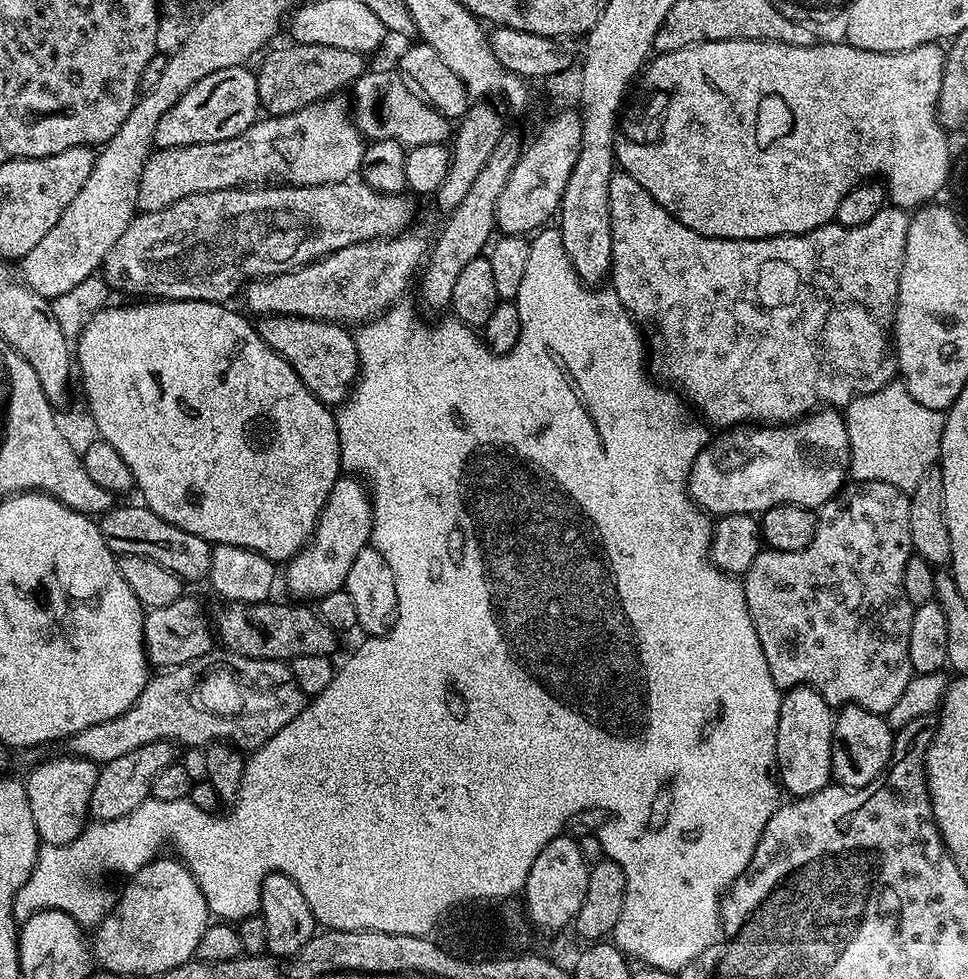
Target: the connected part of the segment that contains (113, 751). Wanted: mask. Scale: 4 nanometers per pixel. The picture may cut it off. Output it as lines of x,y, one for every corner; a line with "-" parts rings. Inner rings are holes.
227,650
218,652
161,671
153,680
151,677
125,712
78,733
74,740
80,751
77,753
107,766
114,758
122,758
122,754
155,740
167,740
176,746
227,742
236,750
261,748
300,713
306,697
297,689
285,661
259,660

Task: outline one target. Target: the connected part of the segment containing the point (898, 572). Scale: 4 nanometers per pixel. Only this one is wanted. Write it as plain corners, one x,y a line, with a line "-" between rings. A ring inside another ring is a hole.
852,482
840,489
831,500
821,504
816,518
814,538
802,550
793,552
774,552
762,550
750,562
748,571
743,573
742,583
744,597
750,618
754,622
754,630
758,634
758,642
762,646
762,654
766,654
766,662
770,666
770,674
777,688
813,688
828,704
833,706
851,706
865,708
868,712
887,714
890,706
902,698
902,690
913,678
912,663
908,647
910,646
910,622
914,606
906,598
902,586
902,574
906,574
906,562
913,556
912,539
910,538
910,499
902,490
890,486
886,482

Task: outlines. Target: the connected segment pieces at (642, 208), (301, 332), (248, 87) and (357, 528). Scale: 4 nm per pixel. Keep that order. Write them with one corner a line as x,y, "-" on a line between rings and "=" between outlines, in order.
614,174
610,177
608,201
610,202
610,218
612,219
612,271
610,273
610,280
611,283
616,283
616,292
620,295
618,297
618,303
643,331
644,328
648,331
648,344
652,347
653,370
658,375
665,376
668,380
676,380
677,386
688,395
689,402
710,423
717,424
720,430
732,430
737,426
784,426
789,422
796,422
801,418
807,417
815,409
812,408
815,404
833,404
834,407
841,407
840,409
843,409
845,406
851,404
856,397
878,392
887,387
888,384
893,383
894,364
890,359
890,333
893,331
896,322
896,305
900,298
900,275
904,269
904,255
906,254
906,246
908,245
910,216
905,209
895,206
885,206
878,214
874,214
874,218
870,218
870,222
866,222
862,226
854,226
853,228
845,228
843,224
833,222
824,224
821,228
815,228
813,232
807,232
801,236
771,236
765,240
723,240
722,238
703,236
686,226
682,226
682,222
678,222
673,218
662,205
656,204
654,198
650,198
650,194
646,194
646,190
642,190
642,186
638,186
638,182
631,180
627,174
=
264,318
259,321
258,331
281,358
290,362
298,378
318,399
329,406
343,405
349,399
362,372
362,357
357,337
351,336
347,327
303,318
=
241,66
218,70
190,86
159,119
154,132
155,147
160,150
181,149
192,144
220,143
242,134
251,124
255,124
261,106
256,72
250,68
=
341,475
337,480
324,511
320,513
320,521
316,524
310,545
288,566
289,586
306,596
319,598
330,592
341,591
344,588
344,579
350,574
354,558
358,558
363,548
369,547
374,504
370,499
369,489
367,492
358,481
351,480
348,476
351,475

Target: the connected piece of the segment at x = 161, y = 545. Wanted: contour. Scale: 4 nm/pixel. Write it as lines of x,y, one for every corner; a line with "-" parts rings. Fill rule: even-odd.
146,506
140,508
113,507
111,512
105,512
99,521
100,532
104,535
113,553
120,556
145,556
158,566
166,566
175,576
185,582
204,580
210,570
213,545
207,540
198,538
170,522
166,522
158,514
154,514

